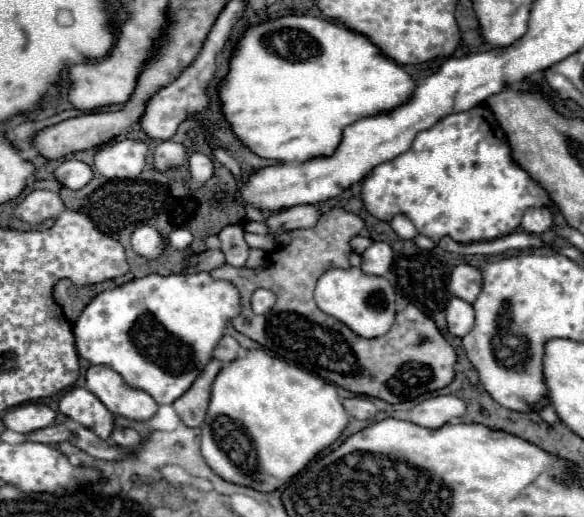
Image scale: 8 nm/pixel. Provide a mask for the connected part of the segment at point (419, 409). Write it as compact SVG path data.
M439 396L427 402L419 402L411 408L411 422L417 426L439 428L451 418L461 418L465 414L465 402L455 396Z

